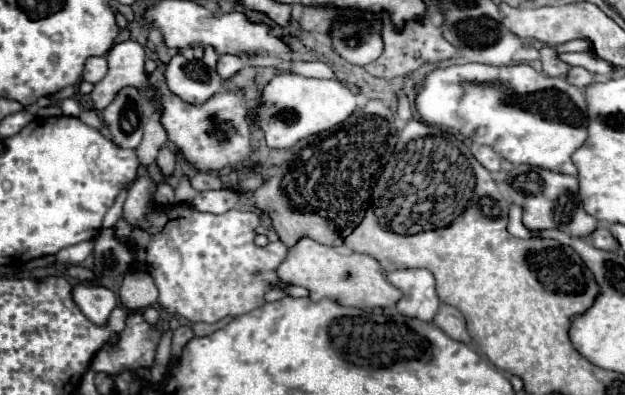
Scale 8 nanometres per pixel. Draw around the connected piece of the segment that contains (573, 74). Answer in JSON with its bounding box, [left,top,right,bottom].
[566,67,594,89]

